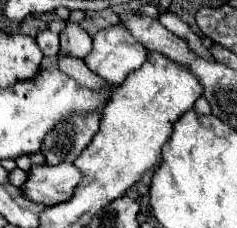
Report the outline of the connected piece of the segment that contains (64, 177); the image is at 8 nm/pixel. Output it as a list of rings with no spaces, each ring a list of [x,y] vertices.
[[[58,164],[58,166],[34,166],[28,172],[28,182],[22,186],[24,194],[44,206],[54,206],[66,202],[76,186],[84,180],[84,174],[74,164]]]

